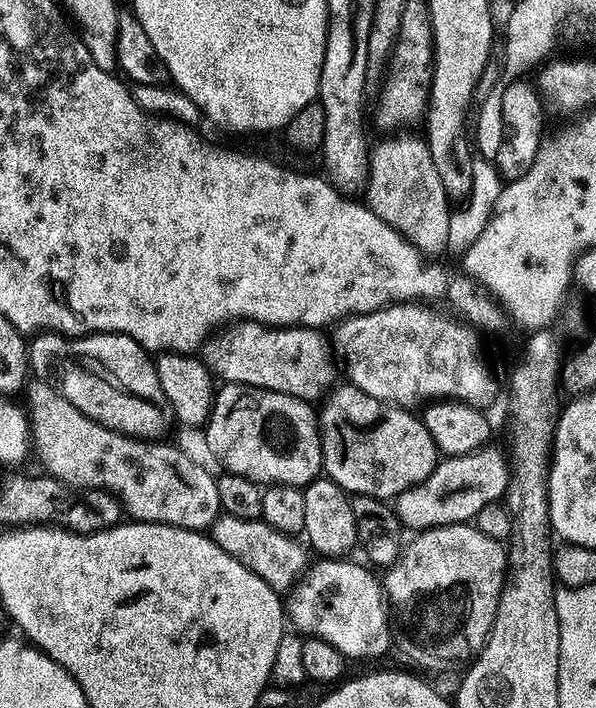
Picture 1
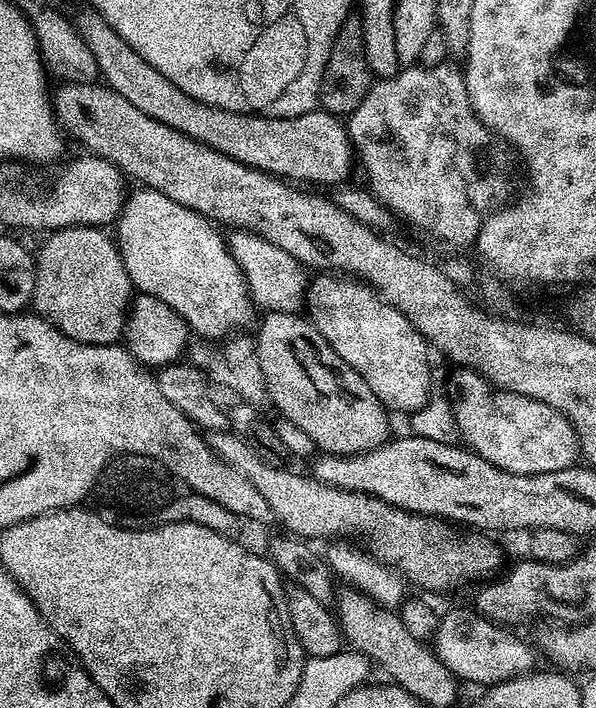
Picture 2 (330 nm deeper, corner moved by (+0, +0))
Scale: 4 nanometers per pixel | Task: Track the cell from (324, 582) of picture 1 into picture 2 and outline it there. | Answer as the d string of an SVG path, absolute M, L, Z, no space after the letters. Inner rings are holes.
M456 608L445 616L443 613L434 637L437 659L450 669L457 681L469 680L472 684L491 686L501 684L503 680L512 680L515 676L527 676L537 667L538 652L529 641L528 645L522 637L512 633L515 631L465 608Z

